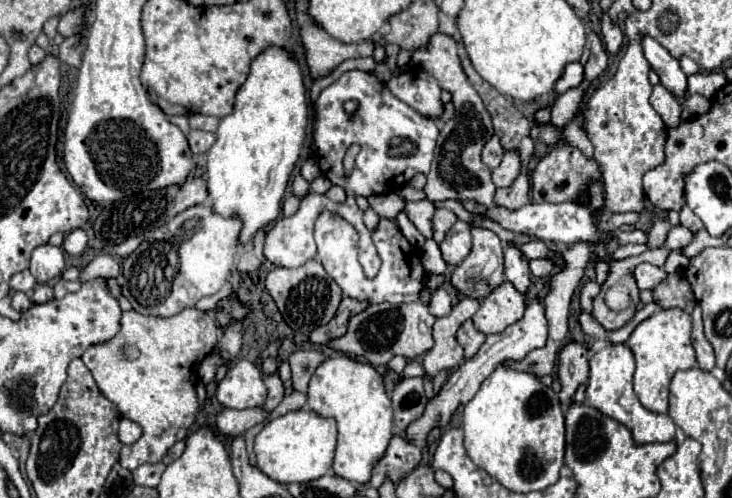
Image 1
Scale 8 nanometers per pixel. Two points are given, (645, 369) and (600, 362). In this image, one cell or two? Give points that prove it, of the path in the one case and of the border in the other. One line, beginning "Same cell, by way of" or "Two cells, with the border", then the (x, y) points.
Two cells, with the border (625, 344), (628, 345), (628, 348), (632, 350), (635, 356), (633, 389), (640, 404), (652, 412), (668, 413)

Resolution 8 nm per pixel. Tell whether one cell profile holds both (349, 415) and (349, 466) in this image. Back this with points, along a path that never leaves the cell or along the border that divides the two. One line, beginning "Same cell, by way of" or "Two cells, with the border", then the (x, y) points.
Same cell, by way of (354, 465)

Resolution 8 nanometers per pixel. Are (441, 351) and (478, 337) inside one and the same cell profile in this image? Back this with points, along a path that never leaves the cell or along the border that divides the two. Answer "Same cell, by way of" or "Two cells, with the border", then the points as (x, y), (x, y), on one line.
Two cells, with the border (464, 360), (464, 351), (456, 338), (456, 334), (466, 320), (472, 319)

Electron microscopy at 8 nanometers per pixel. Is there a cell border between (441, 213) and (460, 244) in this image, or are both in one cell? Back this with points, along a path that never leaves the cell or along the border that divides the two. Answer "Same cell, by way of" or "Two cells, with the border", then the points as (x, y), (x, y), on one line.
Two cells, with the border (440, 245), (446, 237), (448, 230), (451, 230), (452, 226), (459, 220)

